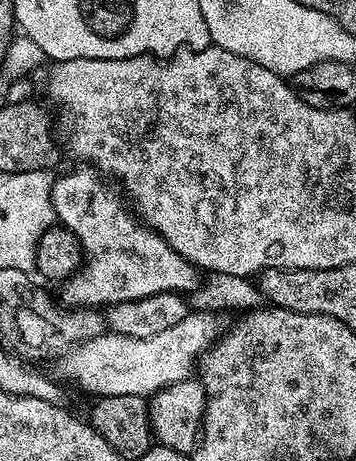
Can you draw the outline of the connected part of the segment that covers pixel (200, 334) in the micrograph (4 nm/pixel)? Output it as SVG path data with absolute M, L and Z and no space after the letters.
M190 312L183 320L179 320L179 324L175 324L175 328L166 328L165 331L158 332L156 336L136 338L104 332L105 334L97 334L94 338L86 337L62 357L66 358L61 362L61 374L77 382L79 389L86 390L87 393L93 394L92 396L103 398L107 396L139 396L140 398L152 396L164 386L181 382L194 373L195 363L218 337L217 318L218 315L213 312Z

